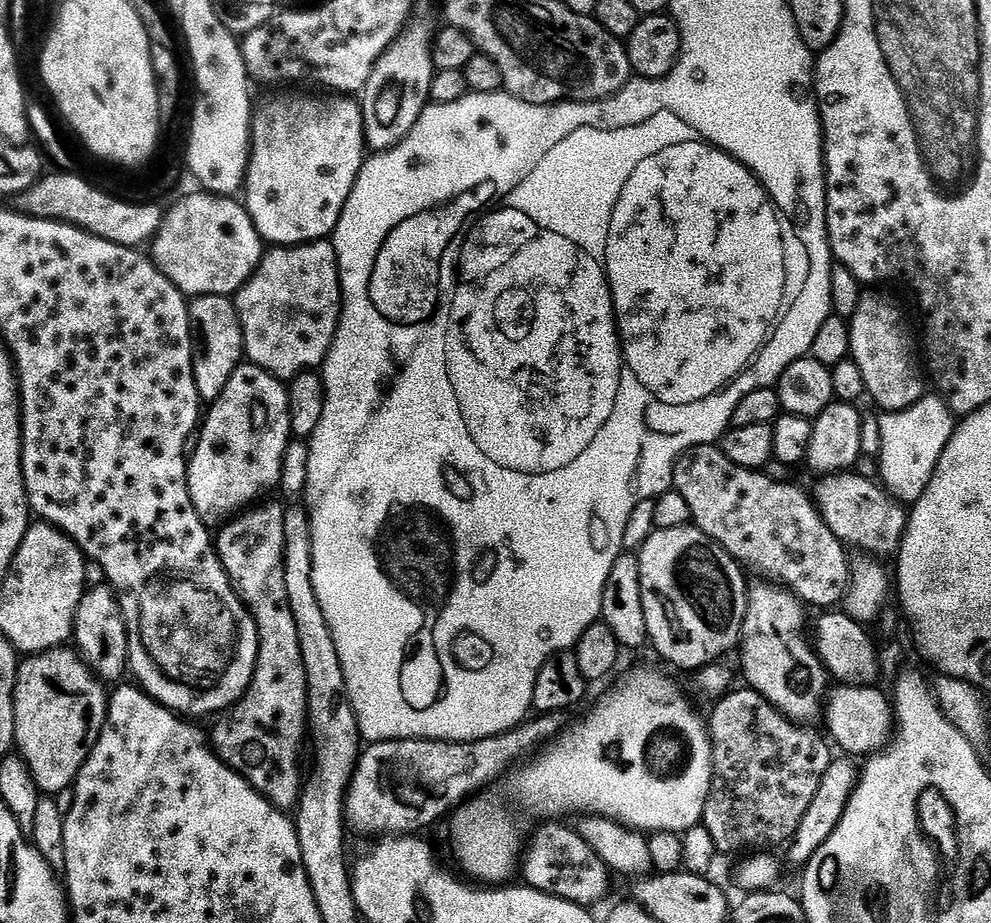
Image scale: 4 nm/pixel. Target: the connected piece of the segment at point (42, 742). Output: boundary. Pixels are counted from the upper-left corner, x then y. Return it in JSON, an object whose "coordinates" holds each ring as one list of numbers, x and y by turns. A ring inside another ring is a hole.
{"coordinates":[[75,647,51,648,20,660,14,690,15,751,26,762,41,793,67,793,73,787,104,729,108,698,105,685]]}

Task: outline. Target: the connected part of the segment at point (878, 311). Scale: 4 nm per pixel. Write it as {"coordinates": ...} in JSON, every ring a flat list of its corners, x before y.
{"coordinates":[[864,296,856,304,856,313,850,316,851,359,862,370,864,391,884,412,901,412,926,395,924,380,920,377,922,364,916,361,918,344,912,341,912,332,896,304,884,296]]}

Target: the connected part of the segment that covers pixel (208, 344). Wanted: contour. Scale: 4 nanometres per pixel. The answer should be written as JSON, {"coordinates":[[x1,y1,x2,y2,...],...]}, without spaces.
{"coordinates":[[197,296,189,303,188,316,192,320,192,335,194,337,194,351,192,353,192,365,194,366,194,382,198,386,198,394,201,401,211,402,217,400,226,390,226,382,234,374,234,370,240,367,245,359,244,331,240,325,240,319,236,313,236,305,226,296]]}

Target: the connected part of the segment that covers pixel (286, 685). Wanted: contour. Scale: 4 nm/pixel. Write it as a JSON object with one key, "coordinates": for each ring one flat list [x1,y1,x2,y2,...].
{"coordinates":[[257,503,241,511,235,518,227,521,214,536,216,552,220,555,222,566,232,580,232,585,240,593,241,600,247,604,248,613,254,618,260,645,254,678,246,694,234,705,234,711,231,714,217,719,220,721,213,726,212,736,210,732,210,744,224,763,248,779,275,808,292,810,299,805,302,797,300,747,303,744,305,747,306,733,310,728,308,678,306,666,302,660,302,646,298,644,298,625,294,622,294,614,290,611,290,602,286,598,286,570,284,569,286,508,285,505,264,503]]}

